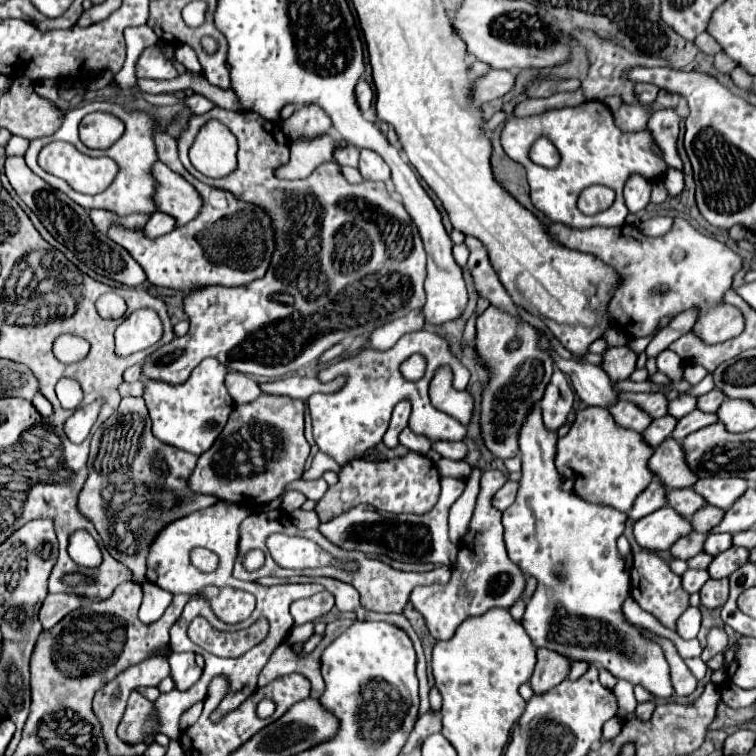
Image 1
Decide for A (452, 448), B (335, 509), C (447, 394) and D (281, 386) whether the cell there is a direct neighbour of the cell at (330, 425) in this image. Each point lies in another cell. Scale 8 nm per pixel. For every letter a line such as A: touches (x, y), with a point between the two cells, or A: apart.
A: touches (448, 440)
B: touches (352, 460)
C: touches (455, 387)
D: touches (313, 392)

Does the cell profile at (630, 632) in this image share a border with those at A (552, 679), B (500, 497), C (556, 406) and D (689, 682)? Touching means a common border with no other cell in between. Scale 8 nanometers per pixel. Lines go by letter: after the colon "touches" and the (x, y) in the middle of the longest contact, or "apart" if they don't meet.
A: touches (556, 652)
B: touches (514, 499)
C: touches (542, 419)
D: touches (664, 654)

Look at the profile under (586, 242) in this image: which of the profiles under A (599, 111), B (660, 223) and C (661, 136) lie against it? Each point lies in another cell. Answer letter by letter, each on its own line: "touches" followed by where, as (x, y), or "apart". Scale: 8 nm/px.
A: touches (588, 227)
B: touches (655, 236)
C: apart

